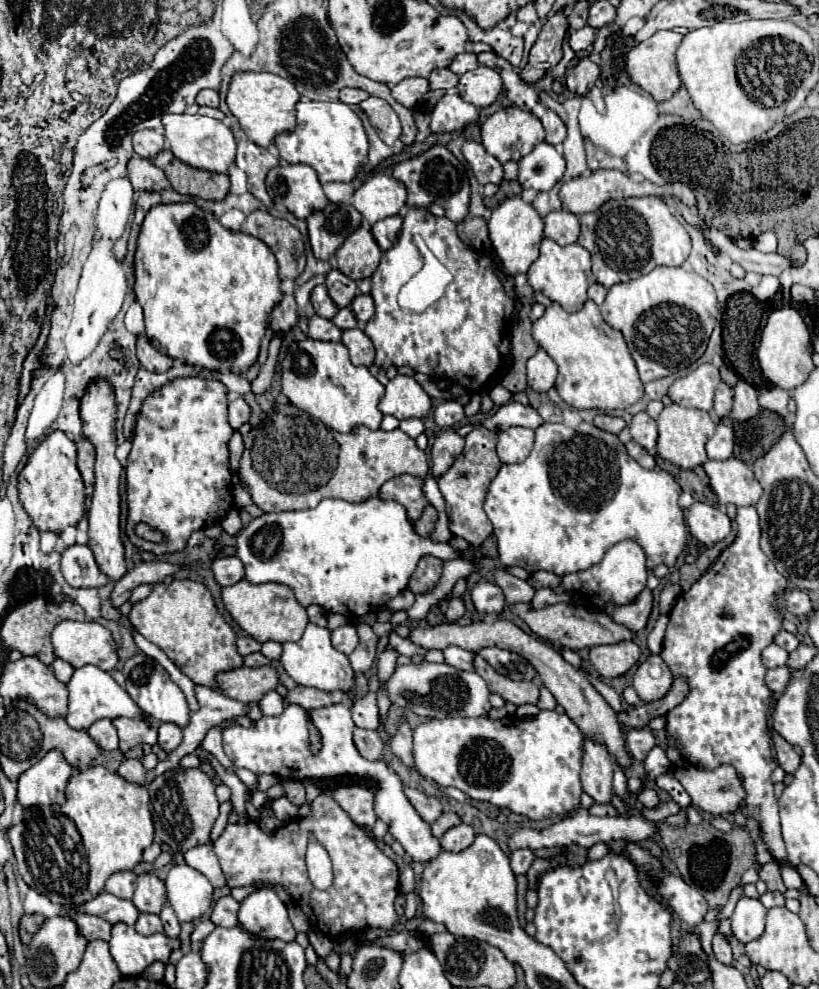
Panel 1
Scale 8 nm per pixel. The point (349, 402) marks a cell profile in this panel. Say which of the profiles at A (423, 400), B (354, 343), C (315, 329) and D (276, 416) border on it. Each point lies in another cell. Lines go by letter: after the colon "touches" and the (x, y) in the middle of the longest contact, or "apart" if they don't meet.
A: touches (379, 400)
B: touches (350, 357)
C: touches (323, 340)
D: touches (327, 425)

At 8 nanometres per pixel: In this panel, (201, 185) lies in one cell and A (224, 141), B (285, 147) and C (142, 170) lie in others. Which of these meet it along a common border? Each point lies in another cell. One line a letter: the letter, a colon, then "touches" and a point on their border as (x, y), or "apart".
A: touches (190, 165)
B: apart
C: touches (163, 172)

